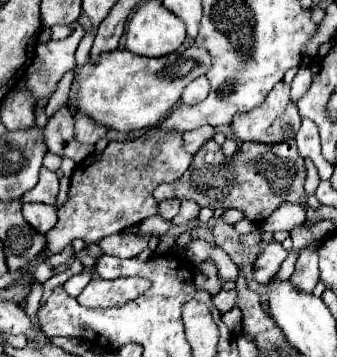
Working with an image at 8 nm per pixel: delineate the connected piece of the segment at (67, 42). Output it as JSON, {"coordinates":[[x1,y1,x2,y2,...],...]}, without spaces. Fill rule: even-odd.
{"coordinates":[[76,22,74,32,68,38,58,40,58,42,50,40,46,44,38,44,36,56,42,60,42,68,36,70,28,78,28,86,34,92,36,102,38,100,48,102,48,98,56,90,56,84,62,78,62,74,66,70,74,68,74,52,78,48,82,36,84,36,84,30,82,30,80,22]]}

